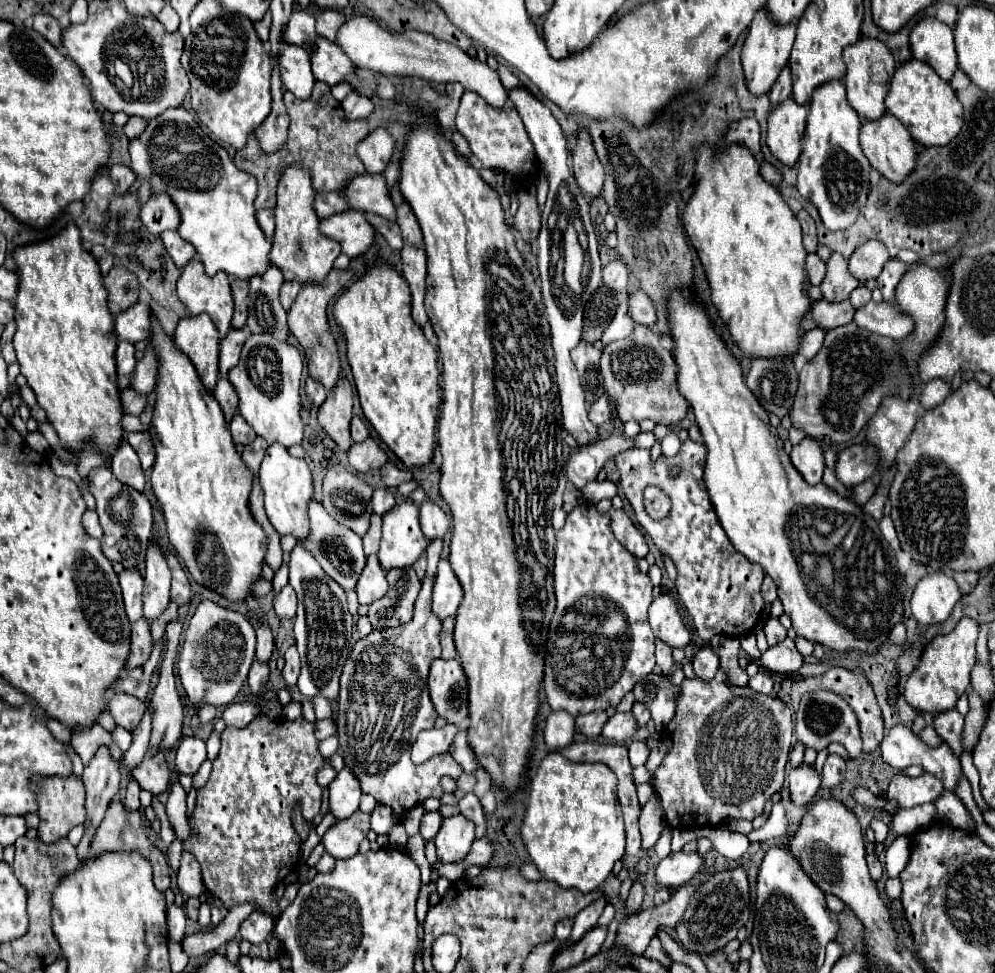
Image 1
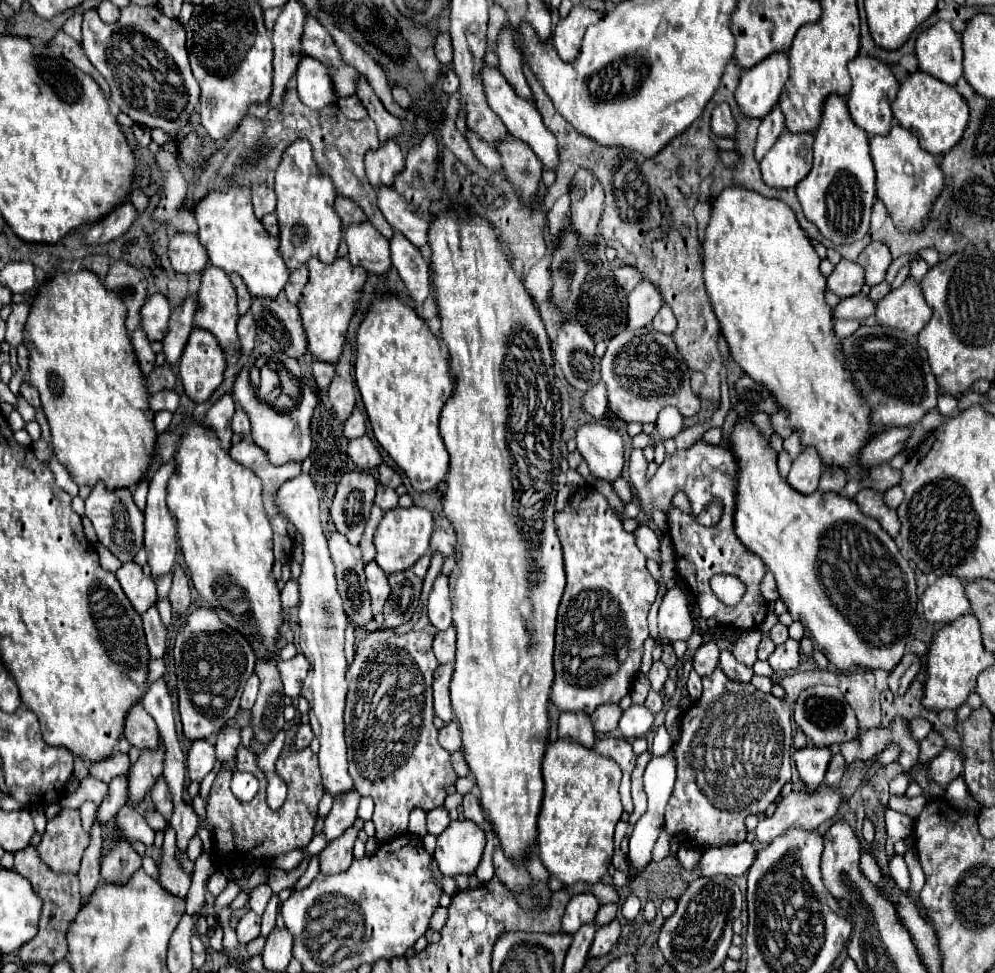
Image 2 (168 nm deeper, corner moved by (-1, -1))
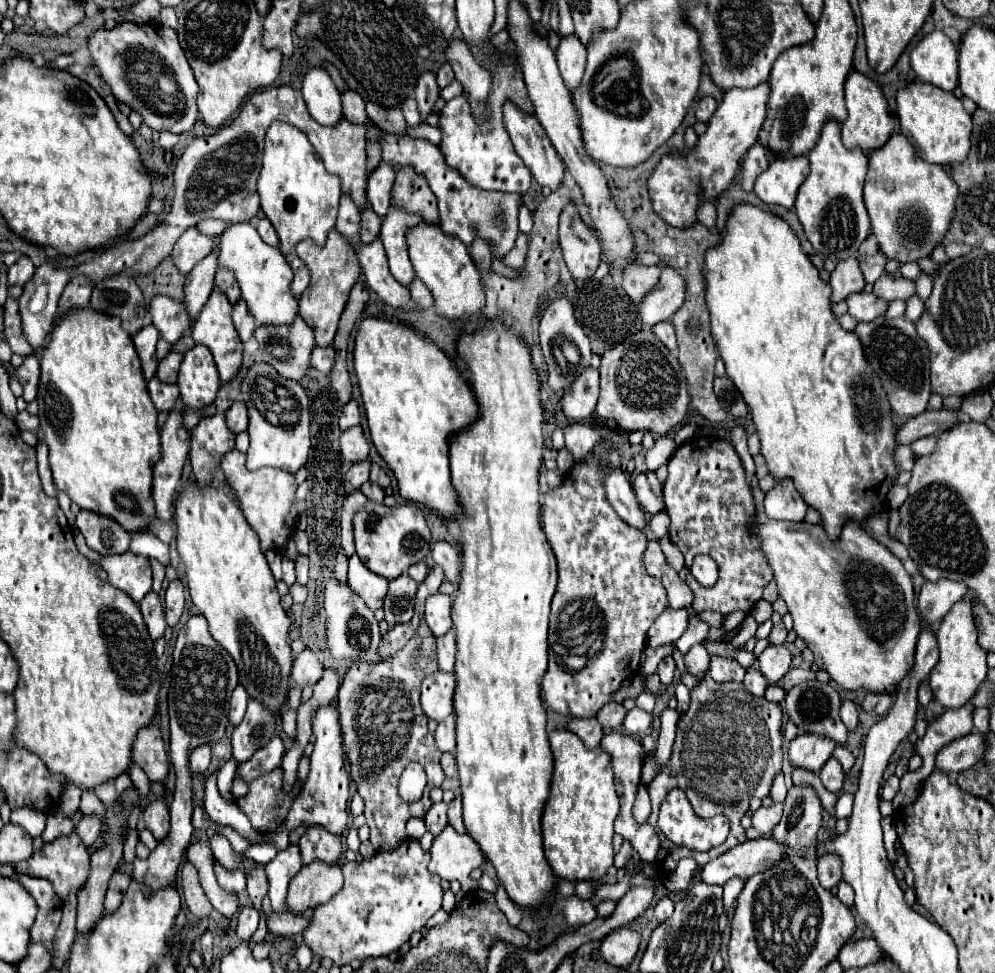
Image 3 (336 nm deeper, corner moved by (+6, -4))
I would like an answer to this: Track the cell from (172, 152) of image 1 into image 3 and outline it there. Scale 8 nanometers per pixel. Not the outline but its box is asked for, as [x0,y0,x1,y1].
[214,223,298,325]

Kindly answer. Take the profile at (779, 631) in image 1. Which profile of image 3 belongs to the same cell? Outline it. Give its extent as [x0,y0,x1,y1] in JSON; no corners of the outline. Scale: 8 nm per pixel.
[768,623,786,645]

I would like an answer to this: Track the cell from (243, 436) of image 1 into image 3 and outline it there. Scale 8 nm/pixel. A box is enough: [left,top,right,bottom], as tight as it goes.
[226,401,248,433]

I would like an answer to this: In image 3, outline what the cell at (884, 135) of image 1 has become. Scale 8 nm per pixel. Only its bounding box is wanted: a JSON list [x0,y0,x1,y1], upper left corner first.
[864,133,958,263]

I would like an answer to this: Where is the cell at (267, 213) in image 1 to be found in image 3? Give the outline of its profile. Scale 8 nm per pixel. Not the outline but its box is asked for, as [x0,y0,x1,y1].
[254,217,278,245]

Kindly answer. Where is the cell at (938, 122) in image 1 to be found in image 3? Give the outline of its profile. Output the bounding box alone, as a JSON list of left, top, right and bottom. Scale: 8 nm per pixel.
[896,81,972,165]

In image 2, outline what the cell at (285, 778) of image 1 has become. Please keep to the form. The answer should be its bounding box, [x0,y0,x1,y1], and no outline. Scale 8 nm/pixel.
[207,726,323,866]

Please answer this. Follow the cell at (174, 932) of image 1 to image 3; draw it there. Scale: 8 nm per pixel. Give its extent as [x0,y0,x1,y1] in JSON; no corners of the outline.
[213,859,246,893]

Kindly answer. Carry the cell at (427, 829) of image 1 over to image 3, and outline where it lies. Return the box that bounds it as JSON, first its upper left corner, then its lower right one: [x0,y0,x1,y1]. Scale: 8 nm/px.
[424,803,448,835]

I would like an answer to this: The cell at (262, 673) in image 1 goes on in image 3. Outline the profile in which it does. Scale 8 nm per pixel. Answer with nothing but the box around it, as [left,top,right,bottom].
[230,685,248,725]

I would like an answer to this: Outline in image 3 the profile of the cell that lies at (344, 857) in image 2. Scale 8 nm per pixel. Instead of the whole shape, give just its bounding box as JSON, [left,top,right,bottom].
[288,863,344,913]

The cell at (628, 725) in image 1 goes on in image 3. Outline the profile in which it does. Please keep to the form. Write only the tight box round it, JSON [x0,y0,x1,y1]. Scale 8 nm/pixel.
[622,707,652,737]

